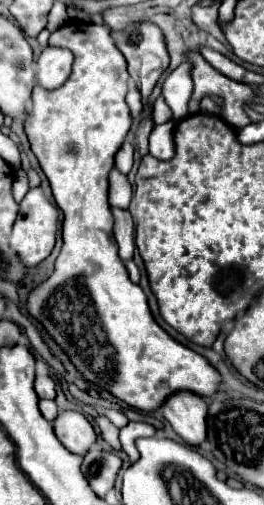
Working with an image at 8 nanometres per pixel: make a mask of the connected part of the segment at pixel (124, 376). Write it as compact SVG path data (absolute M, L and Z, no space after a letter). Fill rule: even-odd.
M70 19L59 31L55 31L49 37L49 43L67 47L75 55L73 71L57 89L49 91L41 89L41 85L35 85L31 93L31 107L23 125L31 143L31 151L39 159L39 165L51 183L55 203L65 215L63 247L55 261L53 275L31 291L27 311L47 329L47 333L59 343L59 347L69 355L71 363L89 383L111 391L117 399L125 401L133 409L153 411L163 405L165 397L181 389L193 391L201 397L213 395L219 389L221 375L207 363L205 357L171 339L155 323L143 289L131 283L127 269L117 255L117 243L111 231L113 215L107 203L107 175L113 167L113 155L123 145L131 127L131 111L125 103L129 83L125 57L113 45L108 26L77 19Z

